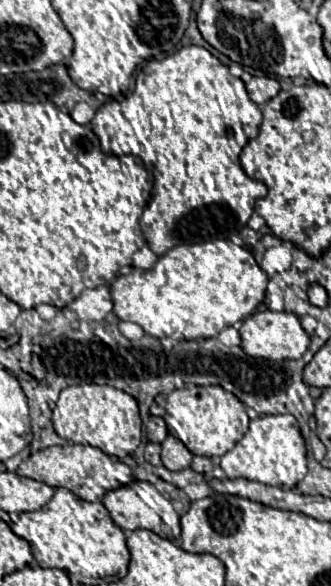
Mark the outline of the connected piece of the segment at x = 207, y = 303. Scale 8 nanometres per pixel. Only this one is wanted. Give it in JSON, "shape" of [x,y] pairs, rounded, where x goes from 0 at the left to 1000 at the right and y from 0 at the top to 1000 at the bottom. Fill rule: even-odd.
{"shape":[[[628,410],[616,416],[550,416],[508,427],[495,437],[477,440],[465,457],[423,461],[381,471],[356,471],[338,488],[344,509],[344,536],[363,546],[411,549],[435,560],[441,570],[483,577],[514,573],[532,580],[592,580],[592,577],[653,577],[677,560],[731,549],[755,539],[804,509],[804,488],[816,474],[810,468],[773,451],[767,433],[737,423],[713,420],[695,410]]]}

